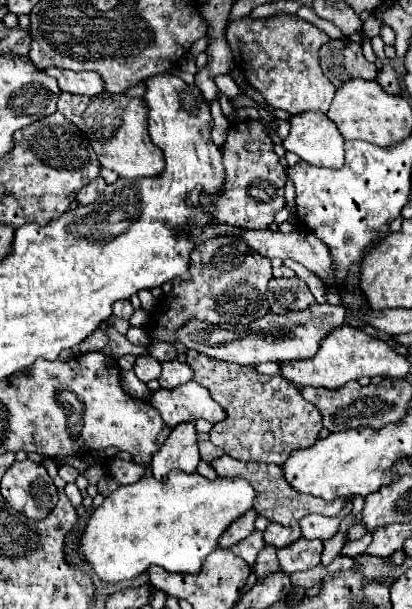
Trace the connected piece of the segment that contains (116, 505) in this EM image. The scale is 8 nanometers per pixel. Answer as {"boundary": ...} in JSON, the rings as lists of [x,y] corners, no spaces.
{"boundary":[[[178,470],[170,472],[166,482],[160,482],[156,478],[142,478],[134,484],[116,488],[106,496],[102,506],[94,508],[84,532],[76,542],[76,550],[80,558],[90,564],[98,578],[106,584],[132,580],[154,564],[162,566],[168,572],[196,574],[200,572],[204,558],[216,548],[222,532],[230,526],[232,520],[252,508],[254,498],[256,490],[250,488],[244,478],[216,478],[212,482],[200,474],[186,474]]]}

